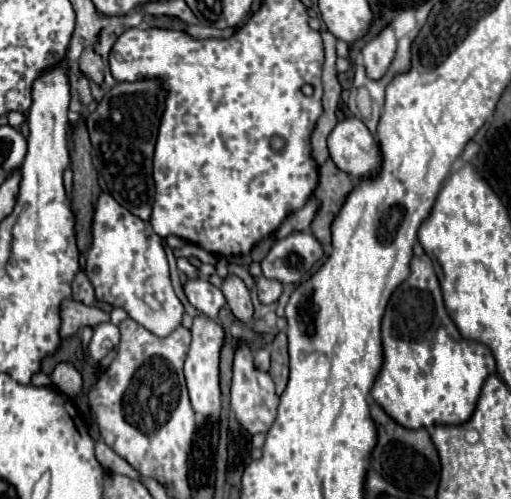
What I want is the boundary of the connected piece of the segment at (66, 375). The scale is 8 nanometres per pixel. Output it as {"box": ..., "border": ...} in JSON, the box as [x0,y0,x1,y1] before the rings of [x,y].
{"box":[50,363,82,397],"border":[[[58,363],[50,375],[52,383],[66,393],[68,397],[76,397],[82,393],[82,377],[80,373],[74,369],[74,365],[68,363]]]}

